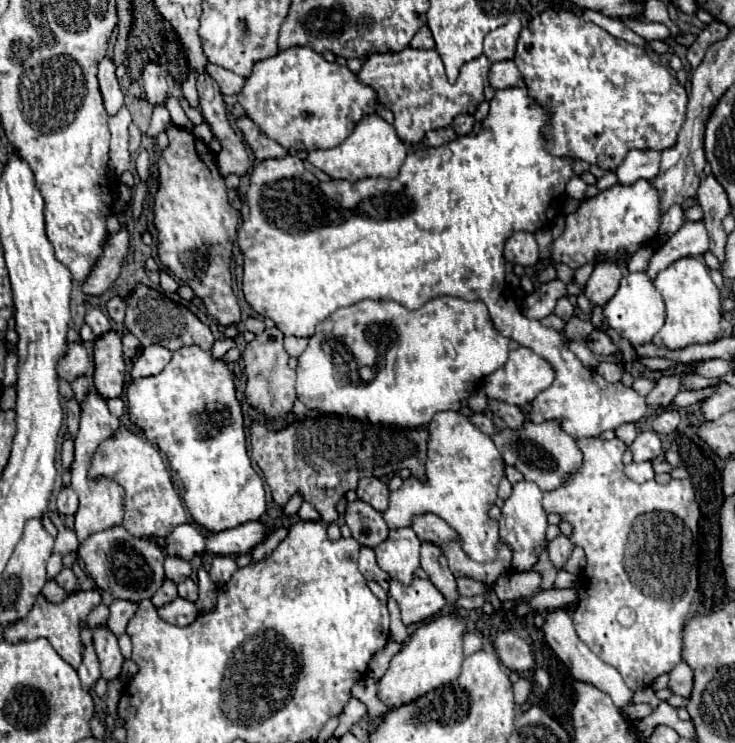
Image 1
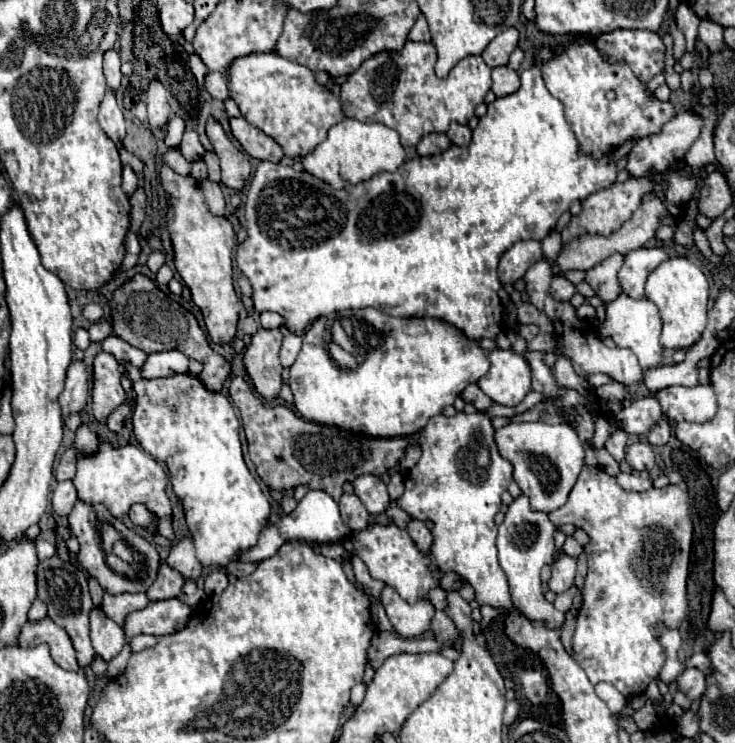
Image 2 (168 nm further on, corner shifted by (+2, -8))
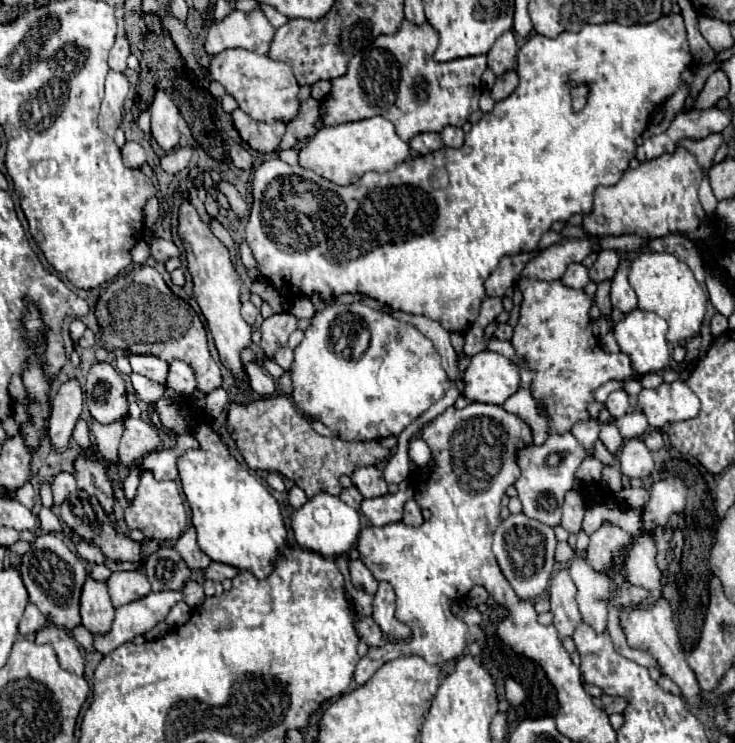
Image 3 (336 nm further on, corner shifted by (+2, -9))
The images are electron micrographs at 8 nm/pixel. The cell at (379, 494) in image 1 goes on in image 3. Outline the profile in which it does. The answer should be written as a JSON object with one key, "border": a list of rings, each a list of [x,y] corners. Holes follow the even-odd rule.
{"border":[[[368,466],[368,468],[358,468],[354,474],[352,474],[352,482],[354,486],[360,490],[360,494],[364,498],[376,498],[376,496],[384,496],[388,492],[386,488],[386,482],[382,478],[382,472],[374,466]]]}

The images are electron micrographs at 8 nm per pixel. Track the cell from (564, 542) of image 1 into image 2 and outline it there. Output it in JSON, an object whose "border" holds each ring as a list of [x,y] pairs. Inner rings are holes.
{"border":[[[562,555],[554,561],[554,569],[552,569],[552,577],[548,581],[550,591],[554,591],[556,595],[568,591],[574,585],[574,573],[576,573],[576,559]]]}

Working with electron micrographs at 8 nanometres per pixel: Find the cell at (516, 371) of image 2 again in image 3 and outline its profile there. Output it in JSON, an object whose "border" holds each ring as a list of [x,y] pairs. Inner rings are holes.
{"border":[[[484,350],[472,356],[464,382],[464,396],[470,402],[504,404],[520,386],[520,368],[506,356]]]}

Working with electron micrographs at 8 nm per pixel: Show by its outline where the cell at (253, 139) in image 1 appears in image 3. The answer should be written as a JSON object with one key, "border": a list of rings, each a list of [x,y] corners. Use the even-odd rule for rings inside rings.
{"border":[[[240,108],[232,112],[232,122],[234,122],[234,128],[240,132],[242,140],[248,142],[248,146],[260,154],[276,152],[284,132],[286,132],[286,124],[282,124],[282,122],[274,122],[274,124],[256,122],[250,116],[246,116]]]}

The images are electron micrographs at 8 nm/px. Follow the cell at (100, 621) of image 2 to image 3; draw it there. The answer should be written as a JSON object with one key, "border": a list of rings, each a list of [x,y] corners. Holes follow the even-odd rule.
{"border":[[[92,578],[86,580],[86,588],[82,588],[80,598],[80,616],[82,626],[88,628],[94,636],[110,632],[114,622],[114,608],[104,582],[96,582]]]}

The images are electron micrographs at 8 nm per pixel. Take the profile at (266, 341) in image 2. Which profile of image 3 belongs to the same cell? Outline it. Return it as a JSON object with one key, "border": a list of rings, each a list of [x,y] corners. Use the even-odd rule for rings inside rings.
{"border":[[[272,314],[260,326],[262,340],[260,348],[266,358],[272,358],[280,346],[286,346],[288,336],[296,330],[296,316],[292,314]]]}

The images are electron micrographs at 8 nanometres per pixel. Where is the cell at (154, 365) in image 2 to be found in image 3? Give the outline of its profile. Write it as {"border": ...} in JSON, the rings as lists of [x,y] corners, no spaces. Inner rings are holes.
{"border":[[[174,360],[168,366],[170,366],[170,370],[168,370],[166,386],[178,394],[186,394],[186,396],[192,394],[196,390],[196,380],[194,380],[192,368],[182,360]]]}

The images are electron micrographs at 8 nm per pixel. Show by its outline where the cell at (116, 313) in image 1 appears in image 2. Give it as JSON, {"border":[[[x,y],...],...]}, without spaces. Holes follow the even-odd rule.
{"border":[[[100,321],[100,323],[94,323],[88,329],[88,333],[90,333],[92,343],[100,343],[102,339],[106,339],[112,333],[112,325],[110,325],[110,321]]]}

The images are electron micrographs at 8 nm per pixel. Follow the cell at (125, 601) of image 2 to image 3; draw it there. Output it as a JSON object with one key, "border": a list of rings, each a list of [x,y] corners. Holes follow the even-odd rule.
{"border":[[[112,572],[106,586],[114,608],[140,600],[150,592],[150,582],[142,572]]]}

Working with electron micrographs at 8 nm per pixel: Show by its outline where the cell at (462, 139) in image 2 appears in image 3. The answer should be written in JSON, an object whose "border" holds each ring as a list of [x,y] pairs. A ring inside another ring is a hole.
{"border":[[[446,126],[440,136],[442,136],[442,140],[444,140],[444,144],[448,148],[462,148],[462,144],[464,144],[464,132],[462,132],[462,128]]]}

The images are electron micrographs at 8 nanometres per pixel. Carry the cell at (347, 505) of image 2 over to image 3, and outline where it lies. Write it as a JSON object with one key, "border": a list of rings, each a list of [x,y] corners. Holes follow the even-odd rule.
{"border":[[[350,486],[350,488],[344,488],[344,490],[342,490],[340,500],[342,500],[342,502],[346,502],[348,506],[352,506],[354,510],[360,510],[360,504],[362,504],[362,494],[358,492],[358,488]]]}

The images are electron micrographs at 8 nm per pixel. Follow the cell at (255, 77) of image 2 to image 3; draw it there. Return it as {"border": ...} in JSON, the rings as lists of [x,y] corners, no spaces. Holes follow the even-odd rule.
{"border":[[[230,48],[210,58],[210,74],[220,82],[226,92],[238,102],[238,106],[258,122],[292,122],[300,114],[300,84],[296,82],[292,68],[286,62],[274,60],[242,48]]]}

